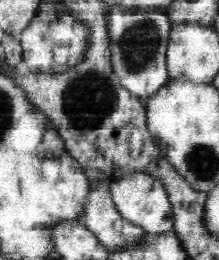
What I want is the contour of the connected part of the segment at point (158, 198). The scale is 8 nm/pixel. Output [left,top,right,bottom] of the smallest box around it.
[110,174,174,235]

